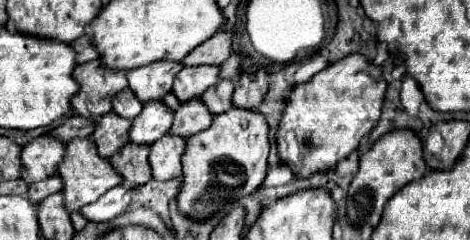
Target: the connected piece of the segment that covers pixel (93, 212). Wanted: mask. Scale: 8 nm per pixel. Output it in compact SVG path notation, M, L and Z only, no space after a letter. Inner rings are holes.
M121 184L117 188L107 190L93 204L87 204L85 208L81 208L81 214L85 214L85 218L91 222L109 222L129 208L133 196L135 196L135 188Z

